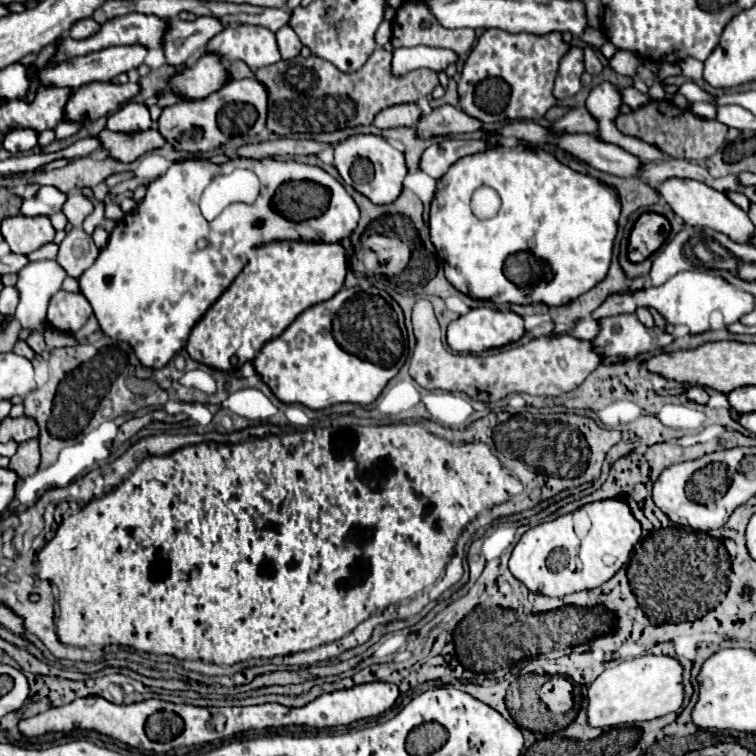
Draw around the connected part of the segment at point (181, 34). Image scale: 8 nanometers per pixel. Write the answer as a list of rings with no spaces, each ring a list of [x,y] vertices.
[[[198,16],[194,22],[184,20],[168,20],[168,32],[164,36],[164,54],[168,64],[182,66],[196,54],[200,54],[206,44],[224,28],[220,20],[214,20],[214,16]]]

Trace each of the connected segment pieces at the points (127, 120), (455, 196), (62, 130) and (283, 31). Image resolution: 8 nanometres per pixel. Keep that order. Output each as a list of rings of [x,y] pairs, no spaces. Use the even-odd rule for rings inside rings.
[[[128,102],[120,110],[116,110],[112,116],[108,116],[108,128],[112,132],[140,132],[148,130],[152,126],[150,112],[146,104],[140,102]]]
[[[500,144],[496,148],[486,148],[484,152],[464,156],[448,168],[448,172],[438,180],[438,190],[431,201],[428,225],[430,240],[438,256],[444,260],[446,278],[456,290],[472,298],[490,300],[496,304],[514,302],[518,305],[544,303],[548,306],[562,306],[588,292],[606,276],[612,258],[614,236],[618,230],[618,216],[620,200],[612,186],[606,186],[586,174],[574,172],[542,148],[524,148],[522,144],[504,148]],[[482,184],[494,188],[502,198],[502,208],[492,220],[478,220],[470,210],[470,196]],[[522,250],[532,252],[550,264],[554,270],[550,286],[510,286],[510,280],[506,280],[502,272],[502,260]]]
[[[60,122],[56,128],[56,138],[68,138],[74,132],[78,132],[82,128],[82,124],[72,124],[72,122]]]
[[[286,26],[286,28],[280,28],[276,32],[276,40],[278,40],[278,48],[280,48],[280,54],[284,60],[290,60],[294,56],[300,54],[300,48],[302,48],[302,42],[298,40],[298,34]]]

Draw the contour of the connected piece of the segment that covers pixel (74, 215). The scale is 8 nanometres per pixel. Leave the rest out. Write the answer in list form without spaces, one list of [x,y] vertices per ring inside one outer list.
[[[68,194],[68,200],[66,200],[62,212],[66,214],[68,222],[70,222],[74,228],[82,228],[84,218],[92,214],[94,207],[95,202],[84,198],[82,194]]]

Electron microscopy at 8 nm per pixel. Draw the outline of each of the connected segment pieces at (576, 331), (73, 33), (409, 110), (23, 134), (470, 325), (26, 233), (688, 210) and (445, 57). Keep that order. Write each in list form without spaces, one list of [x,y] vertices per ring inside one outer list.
[[[586,316],[582,320],[576,322],[576,326],[570,332],[576,338],[584,338],[584,340],[594,340],[594,336],[598,336],[598,320],[594,320],[592,316]]]
[[[84,18],[80,22],[76,22],[72,28],[70,28],[70,38],[74,40],[84,40],[84,38],[90,38],[94,36],[94,32],[98,32],[100,24],[94,20],[94,18]]]
[[[398,104],[398,106],[384,108],[384,110],[374,118],[374,126],[376,126],[376,128],[416,126],[420,118],[422,118],[422,110],[418,108],[418,104]]]
[[[14,128],[14,132],[8,132],[4,138],[4,148],[12,154],[26,152],[38,144],[38,134],[32,128]]]
[[[472,308],[468,314],[450,322],[448,326],[448,344],[454,352],[472,352],[480,354],[490,348],[500,348],[512,342],[518,342],[524,336],[524,320],[520,314],[510,310],[492,310],[492,308]]]
[[[12,216],[2,222],[2,236],[16,254],[30,254],[54,240],[56,230],[48,216]]]
[[[668,178],[668,180],[664,180],[660,184],[658,194],[690,226],[708,226],[712,230],[728,234],[736,242],[748,242],[754,236],[754,224],[750,222],[746,212],[740,206],[736,206],[726,194],[716,192],[714,188],[710,188],[710,186],[706,186],[706,184],[698,182],[698,180]]]
[[[414,46],[414,48],[396,48],[392,58],[392,72],[402,76],[416,68],[430,68],[434,72],[444,70],[450,62],[456,62],[456,54],[450,50],[430,48],[430,46]]]

